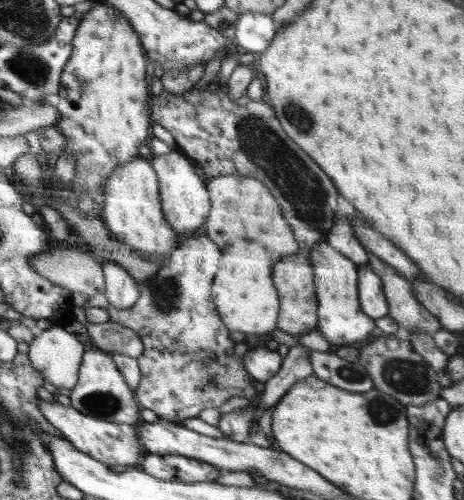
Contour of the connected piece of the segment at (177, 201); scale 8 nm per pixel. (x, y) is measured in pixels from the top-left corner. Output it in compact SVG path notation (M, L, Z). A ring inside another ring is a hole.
M178 149L168 154L152 157L154 170L159 174L159 196L162 199L163 216L175 232L184 234L200 228L210 215L210 192L206 192L204 182L194 172L190 162L178 154Z

